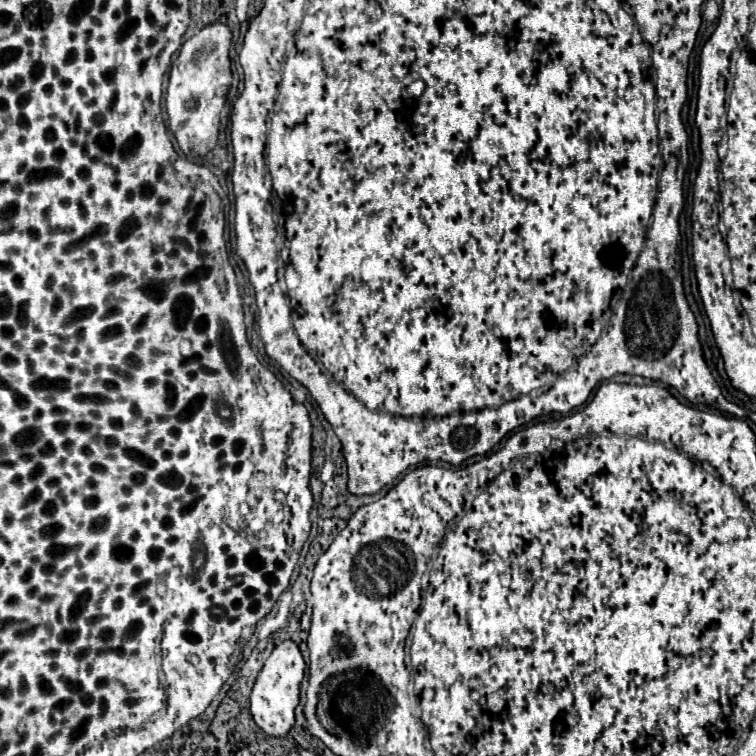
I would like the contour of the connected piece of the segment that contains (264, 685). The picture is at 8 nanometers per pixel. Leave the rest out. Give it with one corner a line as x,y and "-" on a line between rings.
284,640
280,642
270,658
266,660
264,668
260,670
256,684
250,694
250,710
252,718
270,736
286,736
290,728
294,726
294,708
300,702
300,682
304,678
304,658
298,644
294,640

